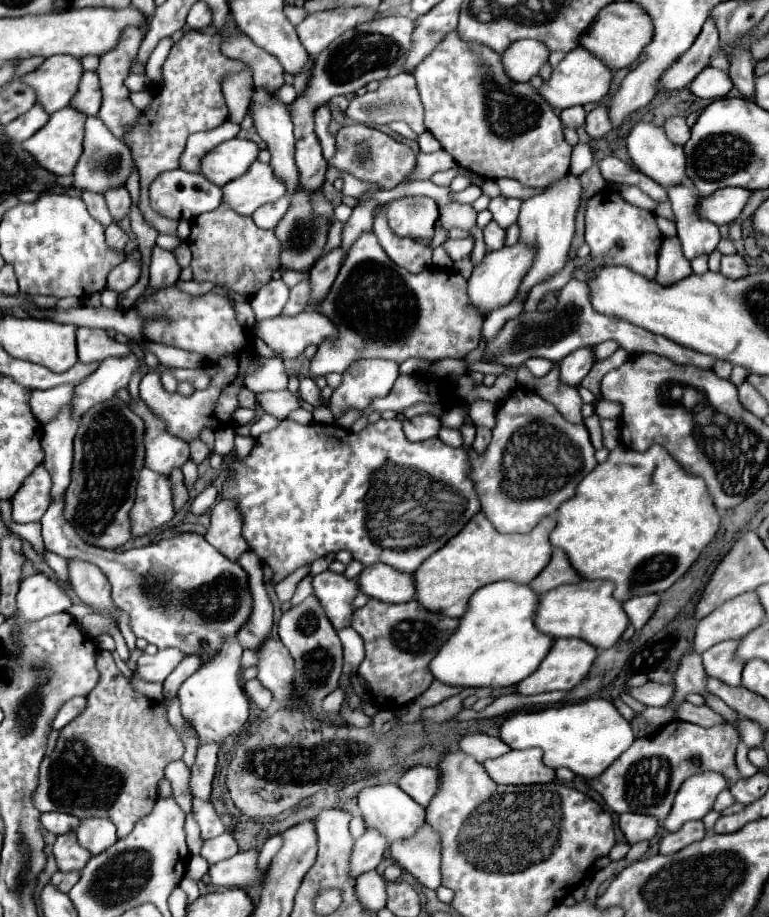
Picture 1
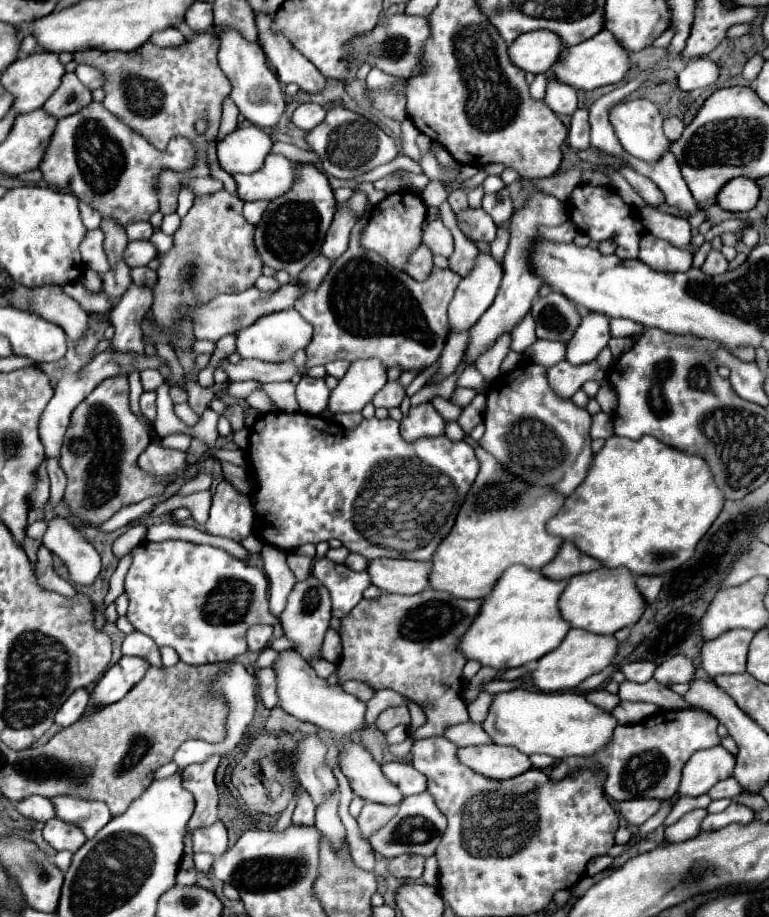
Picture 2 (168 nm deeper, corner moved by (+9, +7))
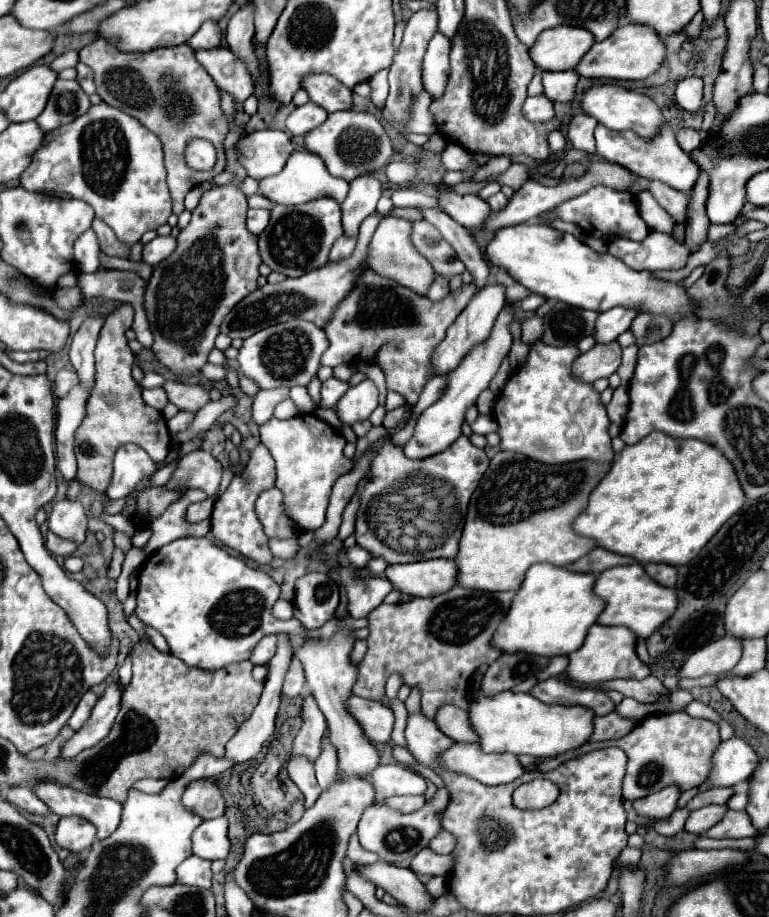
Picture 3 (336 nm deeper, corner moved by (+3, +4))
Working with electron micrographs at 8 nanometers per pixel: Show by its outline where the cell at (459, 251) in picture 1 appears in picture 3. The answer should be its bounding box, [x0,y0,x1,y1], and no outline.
[411,221,465,279]

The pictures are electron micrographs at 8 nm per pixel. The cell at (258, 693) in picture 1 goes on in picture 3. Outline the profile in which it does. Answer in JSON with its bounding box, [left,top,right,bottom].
[283,659,305,697]

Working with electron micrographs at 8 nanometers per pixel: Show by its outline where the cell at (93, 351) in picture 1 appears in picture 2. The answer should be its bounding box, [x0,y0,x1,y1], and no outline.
[9,284,89,342]

